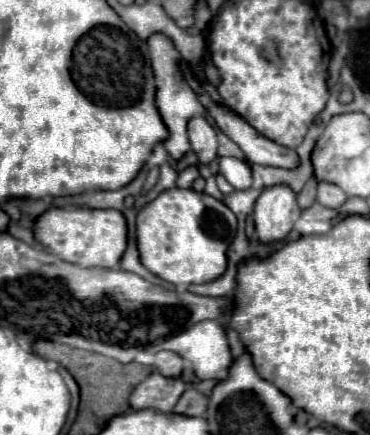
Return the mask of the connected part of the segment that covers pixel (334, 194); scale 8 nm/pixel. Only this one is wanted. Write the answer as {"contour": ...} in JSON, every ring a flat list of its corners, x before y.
{"contour":[[321,181,319,183,319,189,317,189,317,201,329,209,337,209,341,207,341,203,345,203,347,195,345,191,341,191,341,187,333,185,333,183,327,183,327,181]]}

